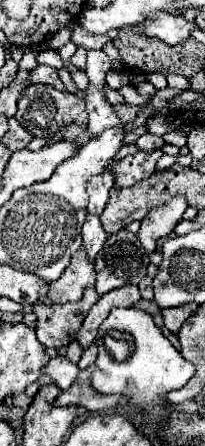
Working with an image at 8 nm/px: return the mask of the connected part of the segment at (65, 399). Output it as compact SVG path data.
M92 367L88 369L82 369L78 373L78 379L72 383L70 389L62 391L54 405L74 405L74 407L86 407L88 411L104 411L104 409L110 409L118 403L118 397L112 397L112 395L102 395L98 393L92 385L90 385L90 377L92 377Z

